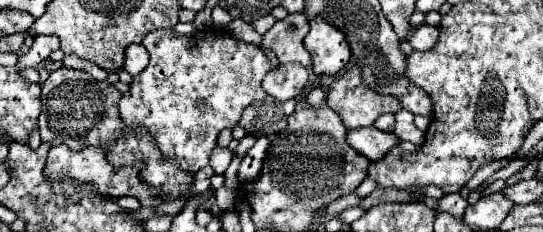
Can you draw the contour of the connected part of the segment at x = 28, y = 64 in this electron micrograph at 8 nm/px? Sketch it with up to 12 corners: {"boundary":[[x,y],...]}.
{"boundary":[[36,36],[16,68],[34,68],[60,48],[58,36]]}

